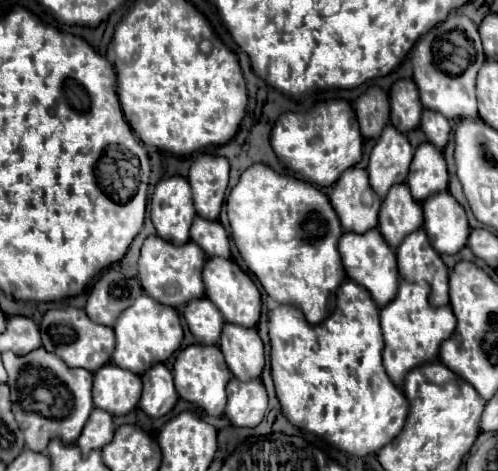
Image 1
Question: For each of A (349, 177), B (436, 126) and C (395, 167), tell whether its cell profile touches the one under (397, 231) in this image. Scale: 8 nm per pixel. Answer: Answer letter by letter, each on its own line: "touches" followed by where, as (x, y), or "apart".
A: touches (378, 212)
B: apart
C: touches (391, 187)

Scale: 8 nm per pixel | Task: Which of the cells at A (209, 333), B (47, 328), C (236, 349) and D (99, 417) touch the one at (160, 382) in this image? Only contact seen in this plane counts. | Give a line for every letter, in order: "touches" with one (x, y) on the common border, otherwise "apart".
A: apart
B: apart
C: apart
D: apart

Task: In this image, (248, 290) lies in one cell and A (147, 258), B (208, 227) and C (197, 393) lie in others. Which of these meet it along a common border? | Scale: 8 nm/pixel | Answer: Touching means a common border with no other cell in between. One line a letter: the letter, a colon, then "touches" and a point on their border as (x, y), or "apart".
A: touches (201, 277)
B: touches (219, 256)
C: apart

